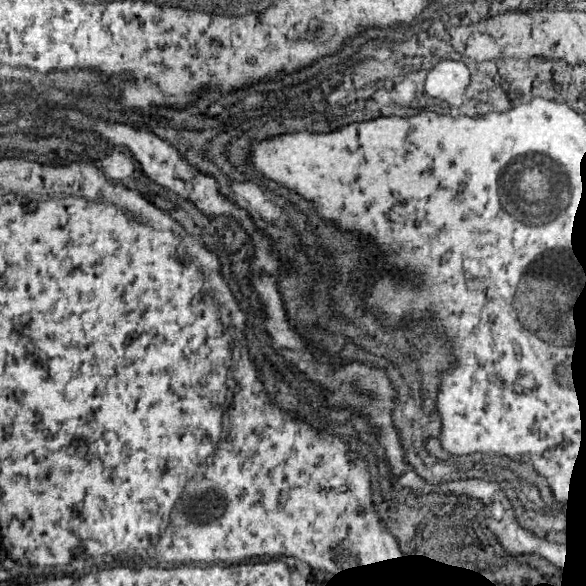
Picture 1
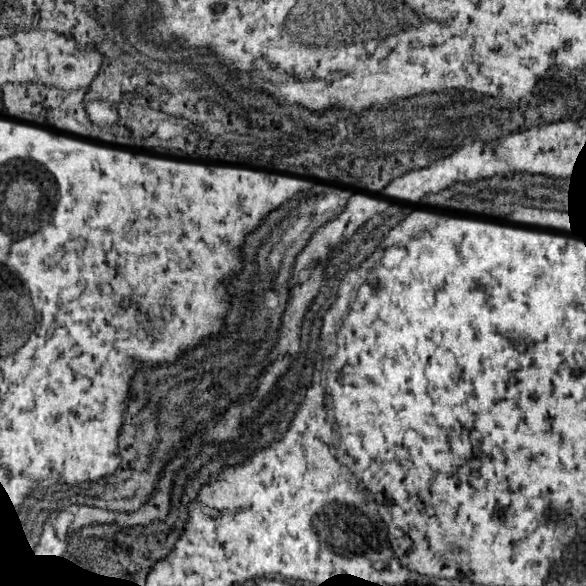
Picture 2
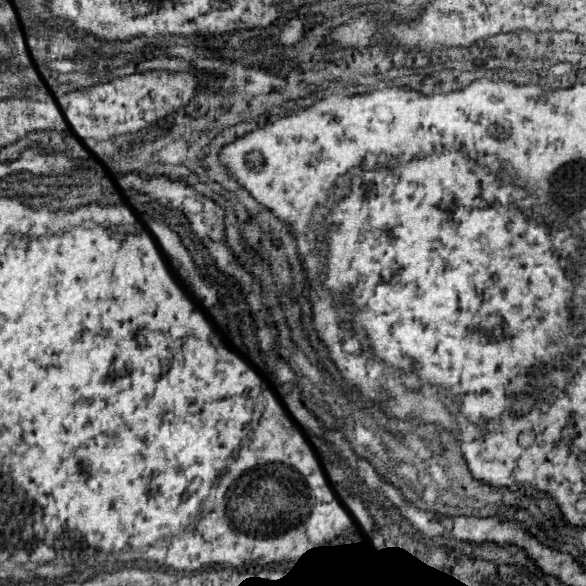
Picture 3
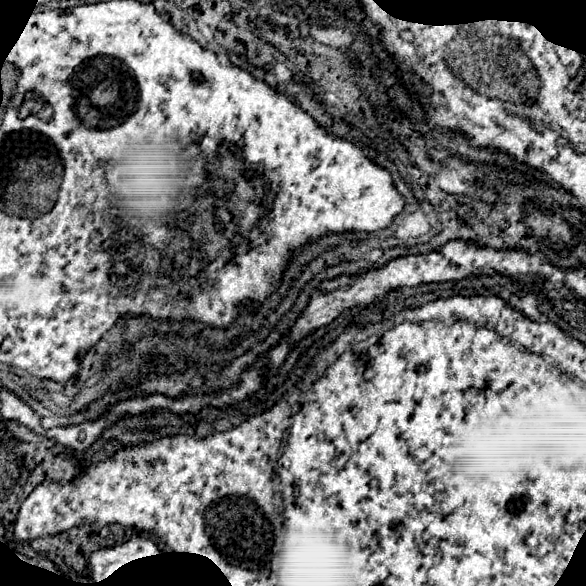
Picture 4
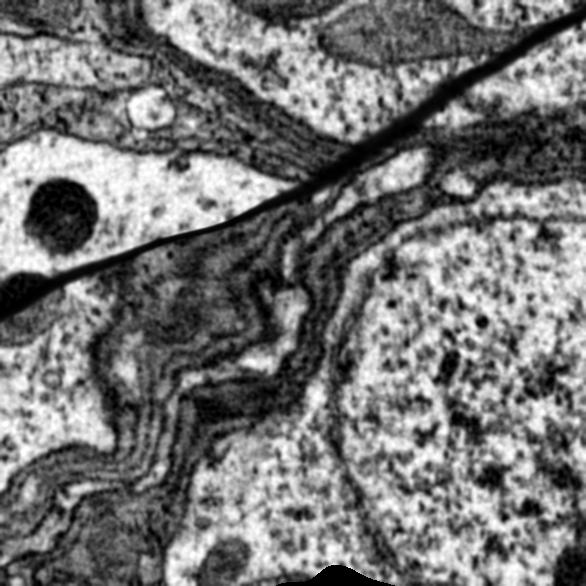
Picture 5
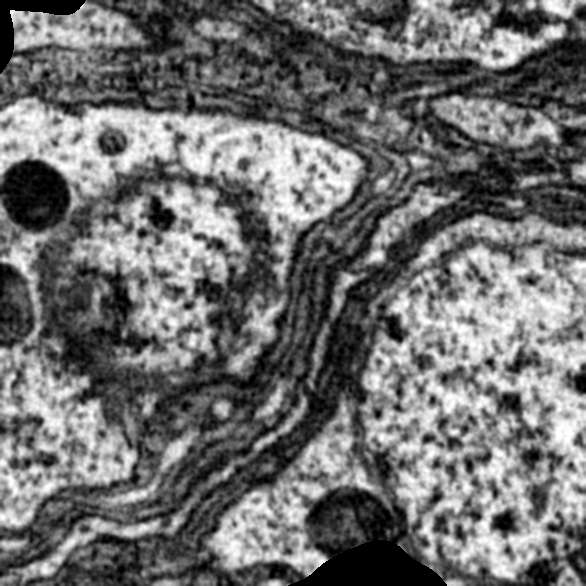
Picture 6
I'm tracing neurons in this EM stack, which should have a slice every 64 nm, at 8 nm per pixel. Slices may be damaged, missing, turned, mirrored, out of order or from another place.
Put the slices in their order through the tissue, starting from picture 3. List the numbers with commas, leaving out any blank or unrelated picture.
3, 6, 4, 2, 1, 5

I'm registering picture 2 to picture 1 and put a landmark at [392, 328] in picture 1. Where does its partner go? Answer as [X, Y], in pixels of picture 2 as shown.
[160, 345]

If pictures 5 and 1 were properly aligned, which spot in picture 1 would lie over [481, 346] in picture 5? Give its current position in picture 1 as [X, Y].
[94, 319]

